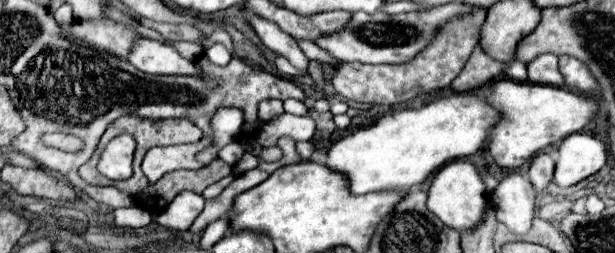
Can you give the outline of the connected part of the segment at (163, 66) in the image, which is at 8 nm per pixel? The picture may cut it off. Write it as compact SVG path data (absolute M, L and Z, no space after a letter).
M144 38L136 40L130 56L130 64L138 70L154 76L196 76L206 80L212 88L216 86L216 80L210 80L194 62L182 58L172 46L160 44L156 40Z

